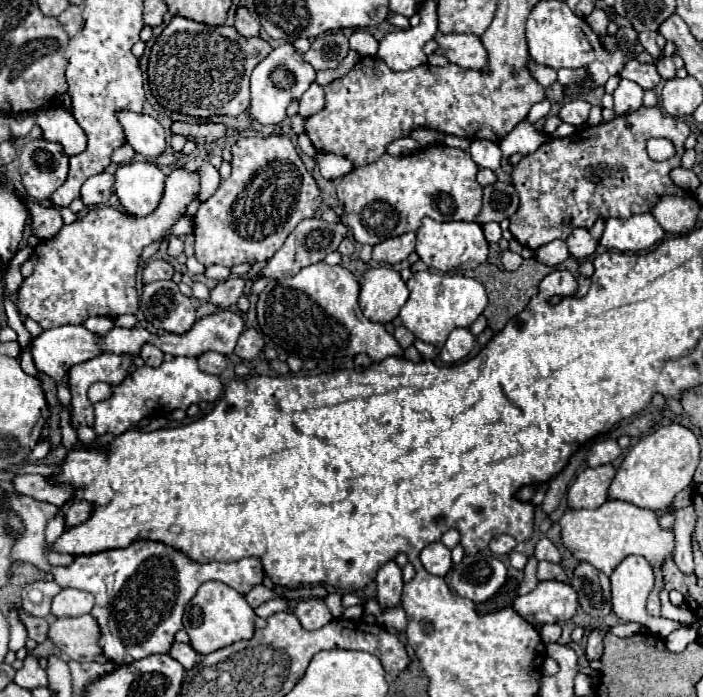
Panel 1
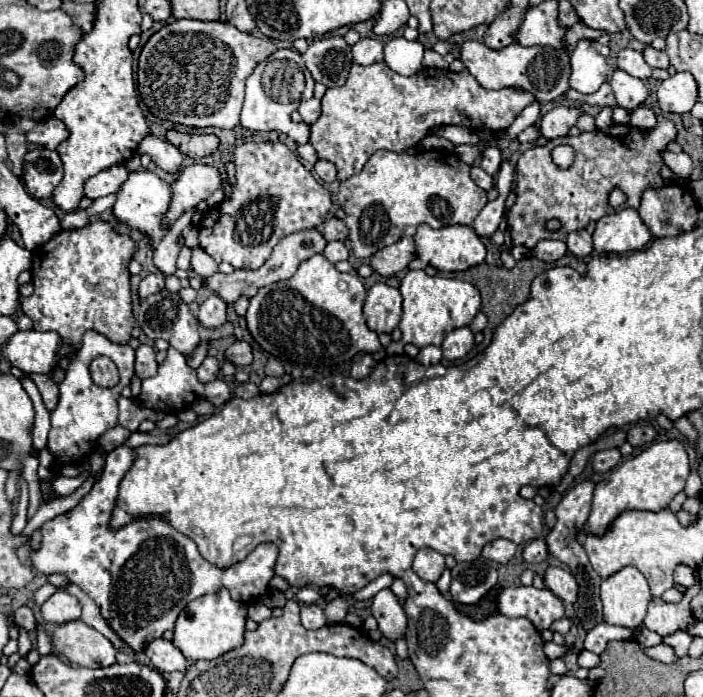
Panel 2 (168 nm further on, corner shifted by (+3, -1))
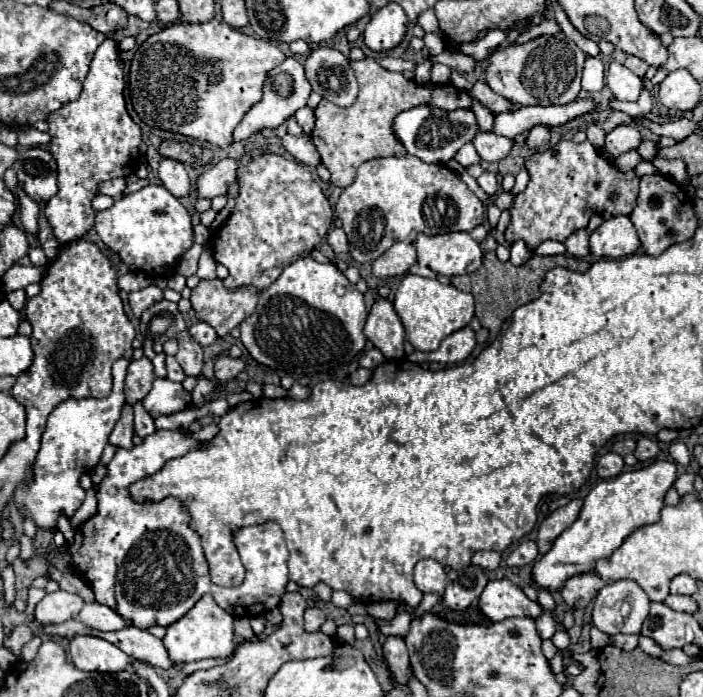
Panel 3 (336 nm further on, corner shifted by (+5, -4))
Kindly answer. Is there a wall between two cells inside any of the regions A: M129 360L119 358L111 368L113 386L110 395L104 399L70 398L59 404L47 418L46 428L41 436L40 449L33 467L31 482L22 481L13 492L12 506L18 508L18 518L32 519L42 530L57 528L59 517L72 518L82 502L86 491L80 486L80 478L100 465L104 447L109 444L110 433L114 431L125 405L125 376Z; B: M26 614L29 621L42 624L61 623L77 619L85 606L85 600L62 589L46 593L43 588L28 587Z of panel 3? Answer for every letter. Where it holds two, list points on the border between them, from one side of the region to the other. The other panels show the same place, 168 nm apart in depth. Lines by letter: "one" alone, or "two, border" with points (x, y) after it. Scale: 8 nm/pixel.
A: one
B: two, border (47, 593), (32, 607), (34, 621)

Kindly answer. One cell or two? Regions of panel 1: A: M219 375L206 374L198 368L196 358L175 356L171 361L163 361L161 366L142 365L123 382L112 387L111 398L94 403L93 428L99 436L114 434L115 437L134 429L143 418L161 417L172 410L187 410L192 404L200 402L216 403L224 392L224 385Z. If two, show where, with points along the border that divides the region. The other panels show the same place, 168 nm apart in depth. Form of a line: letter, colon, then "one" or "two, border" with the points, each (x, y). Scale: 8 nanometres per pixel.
A: one

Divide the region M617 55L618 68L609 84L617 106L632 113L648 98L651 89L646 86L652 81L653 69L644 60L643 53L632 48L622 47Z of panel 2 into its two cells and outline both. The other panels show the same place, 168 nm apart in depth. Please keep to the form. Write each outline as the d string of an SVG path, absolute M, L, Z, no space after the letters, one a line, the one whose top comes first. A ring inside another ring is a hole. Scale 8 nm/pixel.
M621 48L617 54L617 66L622 71L641 79L646 83L652 81L652 71L650 65L644 60L643 53L639 53L632 48Z
M619 68L612 74L609 84L615 95L617 106L628 113L632 113L643 105L651 91L650 88L646 89L646 86L649 86L648 83L631 77Z

